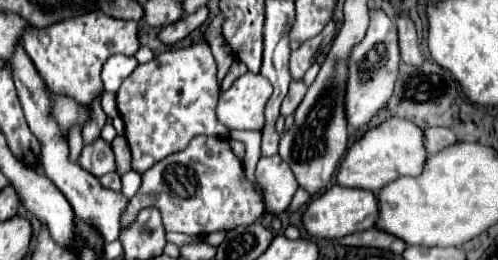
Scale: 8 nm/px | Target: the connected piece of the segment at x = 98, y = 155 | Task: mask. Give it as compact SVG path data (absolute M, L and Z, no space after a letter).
M102 139L94 141L94 145L84 145L78 163L82 165L82 169L86 169L88 173L92 173L94 177L102 177L104 173L114 171L112 149Z

